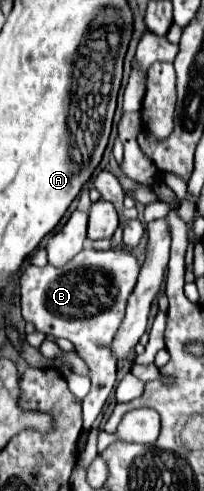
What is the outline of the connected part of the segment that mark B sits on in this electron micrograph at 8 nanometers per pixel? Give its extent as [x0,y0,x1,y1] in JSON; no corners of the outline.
[21,247,139,431]

